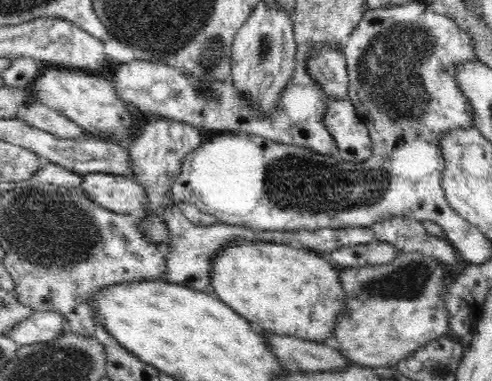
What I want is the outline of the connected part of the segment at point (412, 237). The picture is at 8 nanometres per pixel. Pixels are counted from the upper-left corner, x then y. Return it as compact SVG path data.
M392 216L373 223L370 228L377 240L388 242L400 252L418 252L432 256L444 266L458 266L455 247L446 238L430 235L421 221Z

